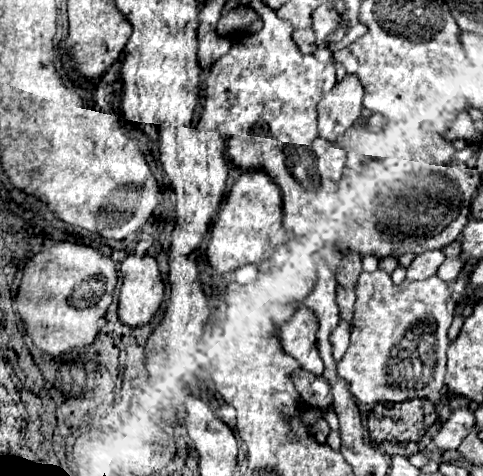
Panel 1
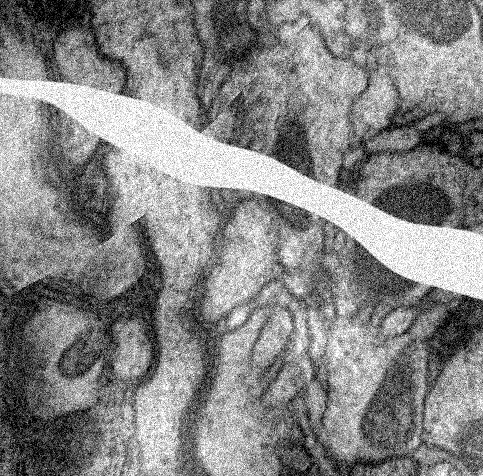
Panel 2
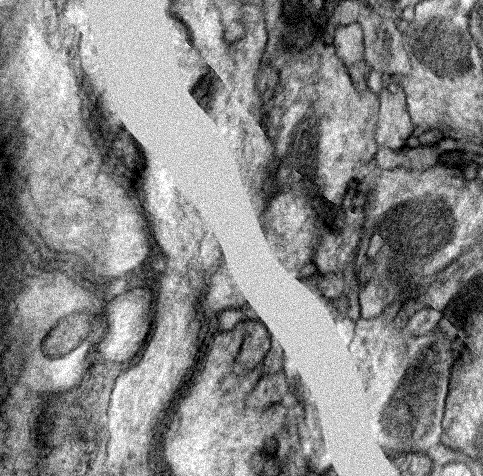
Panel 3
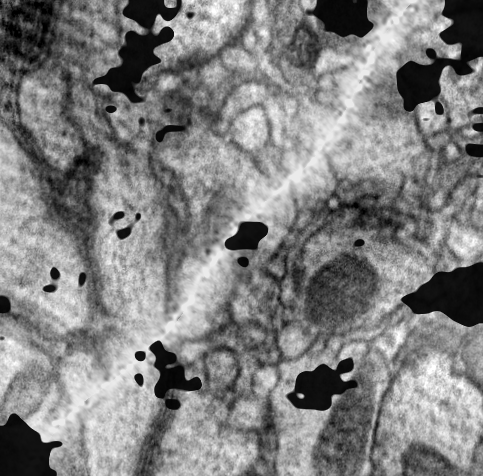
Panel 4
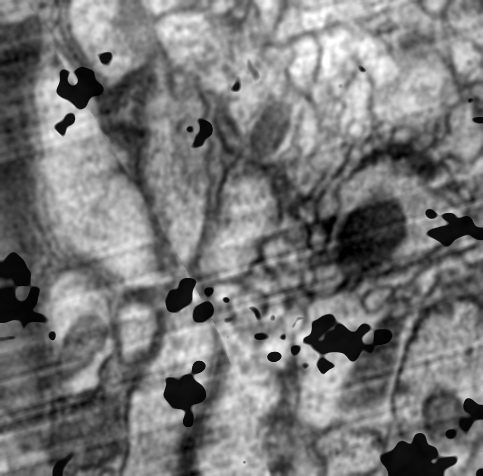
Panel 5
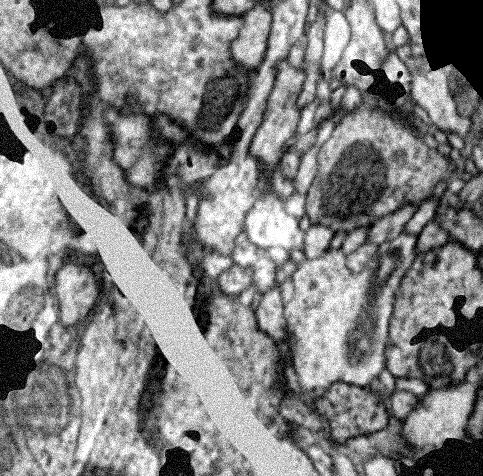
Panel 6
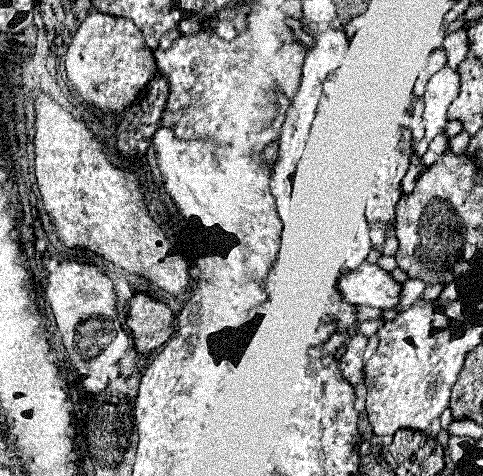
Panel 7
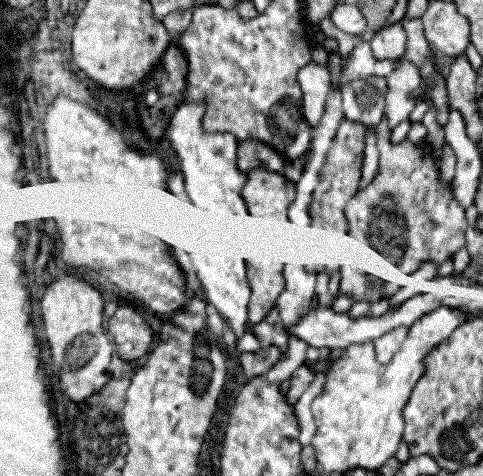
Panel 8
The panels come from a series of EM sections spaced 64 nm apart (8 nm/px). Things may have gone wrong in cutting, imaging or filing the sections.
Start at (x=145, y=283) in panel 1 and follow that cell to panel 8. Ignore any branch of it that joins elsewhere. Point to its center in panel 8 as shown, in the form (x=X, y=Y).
(x=133, y=333)

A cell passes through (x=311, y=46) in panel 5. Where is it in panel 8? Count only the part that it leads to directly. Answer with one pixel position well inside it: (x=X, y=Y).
(x=315, y=79)

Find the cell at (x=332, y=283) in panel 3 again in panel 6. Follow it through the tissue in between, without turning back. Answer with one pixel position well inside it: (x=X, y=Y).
(x=277, y=255)

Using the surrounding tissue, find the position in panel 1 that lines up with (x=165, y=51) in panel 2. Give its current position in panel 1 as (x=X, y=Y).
(x=169, y=16)

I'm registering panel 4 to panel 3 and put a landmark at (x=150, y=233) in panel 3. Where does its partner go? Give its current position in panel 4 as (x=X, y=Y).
(x=90, y=290)

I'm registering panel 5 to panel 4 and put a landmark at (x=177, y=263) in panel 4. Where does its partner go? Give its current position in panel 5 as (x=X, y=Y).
(x=218, y=185)

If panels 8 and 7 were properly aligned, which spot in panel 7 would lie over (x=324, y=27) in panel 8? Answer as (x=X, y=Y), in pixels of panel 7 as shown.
(x=301, y=15)

